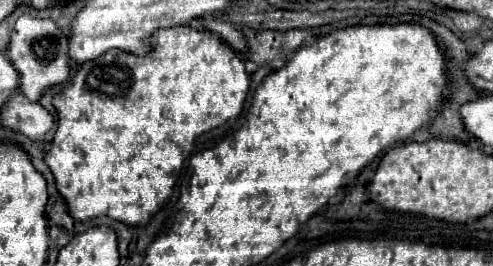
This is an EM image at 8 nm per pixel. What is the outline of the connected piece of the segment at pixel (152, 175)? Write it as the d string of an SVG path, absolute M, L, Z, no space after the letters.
M192 27L156 31L152 51L144 57L108 51L100 59L82 63L70 83L52 97L58 113L58 129L44 157L70 217L88 221L108 215L128 225L146 223L170 197L176 173L194 151L196 139L238 119L248 87L250 75L238 53L212 33Z

